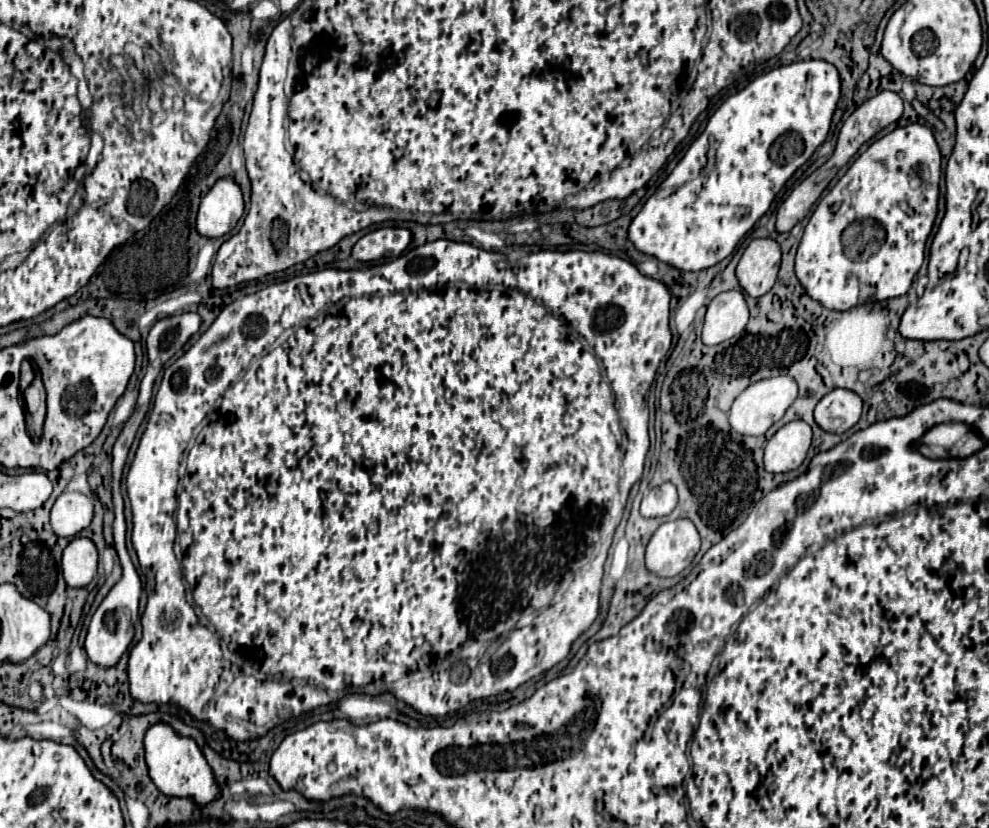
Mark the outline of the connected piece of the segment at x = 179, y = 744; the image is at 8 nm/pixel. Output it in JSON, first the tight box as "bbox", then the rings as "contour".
{"bbox":[145,723,221,805],"contour":[[[157,723],[145,733],[145,759],[155,787],[169,797],[191,797],[195,805],[207,805],[221,797],[221,787],[193,739],[179,737],[167,723]]]}

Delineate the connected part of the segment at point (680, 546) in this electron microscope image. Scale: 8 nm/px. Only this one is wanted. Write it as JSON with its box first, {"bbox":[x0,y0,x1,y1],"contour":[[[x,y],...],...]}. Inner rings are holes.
{"bbox":[645,519,699,577],"contour":[[[689,519],[663,523],[645,551],[645,567],[657,577],[675,577],[699,551],[699,533]]]}

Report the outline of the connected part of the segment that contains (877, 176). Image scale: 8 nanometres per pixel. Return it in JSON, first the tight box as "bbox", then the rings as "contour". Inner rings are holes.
{"bbox":[795,125,941,311],"contour":[[[925,125],[897,127],[885,137],[871,143],[867,151],[863,151],[853,161],[849,171],[837,181],[837,185],[827,193],[827,197],[819,201],[817,209],[813,211],[805,227],[803,239],[795,255],[795,275],[805,287],[807,295],[831,311],[847,311],[867,301],[877,303],[905,295],[923,263],[925,241],[937,217],[939,179],[941,179],[941,153],[929,127]]]}

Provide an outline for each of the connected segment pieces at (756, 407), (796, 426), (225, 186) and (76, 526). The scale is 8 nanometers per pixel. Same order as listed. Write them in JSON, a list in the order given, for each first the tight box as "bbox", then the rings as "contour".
[{"bbox":[729,375,797,437],"contour":[[[787,375],[757,381],[757,383],[749,385],[735,399],[735,403],[733,403],[731,411],[729,411],[729,425],[731,425],[731,429],[735,429],[737,433],[743,433],[743,435],[751,435],[751,437],[765,435],[767,429],[785,415],[785,411],[789,409],[789,405],[795,399],[797,399],[797,383]]]},{"bbox":[765,421,811,473],"contour":[[[793,421],[781,427],[765,447],[765,469],[769,473],[789,473],[797,469],[809,451],[811,427],[805,421]]]},{"bbox":[197,179,243,239],"contour":[[[219,179],[203,197],[197,213],[197,233],[207,239],[227,235],[243,215],[243,195],[233,179]]]},{"bbox":[51,491,93,537],"contour":[[[65,491],[51,509],[51,527],[57,537],[77,537],[93,519],[93,501],[79,491]]]}]

